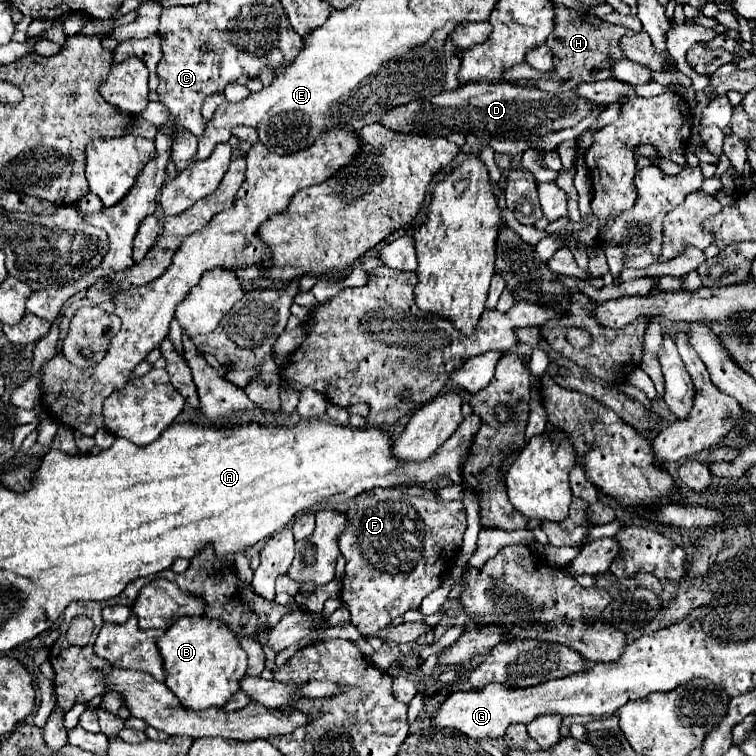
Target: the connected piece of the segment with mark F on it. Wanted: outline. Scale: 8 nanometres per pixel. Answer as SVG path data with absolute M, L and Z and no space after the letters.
M408 486L388 490L374 488L372 492L364 492L364 496L356 496L348 502L344 514L350 516L350 520L344 532L338 536L340 554L346 558L342 602L350 610L352 624L358 628L358 632L370 636L372 632L390 626L404 612L418 610L422 598L442 586L446 568L454 558L454 554L448 552L456 552L462 546L466 510L462 502L444 502L424 486Z

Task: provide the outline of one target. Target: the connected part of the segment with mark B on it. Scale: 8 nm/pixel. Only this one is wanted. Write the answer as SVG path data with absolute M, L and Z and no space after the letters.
M184 616L176 620L172 628L158 638L158 650L164 660L166 680L164 684L174 692L182 708L186 710L206 710L212 706L226 706L226 702L240 690L240 680L246 676L246 652L240 648L238 638L220 624L220 620L210 620L206 616Z

